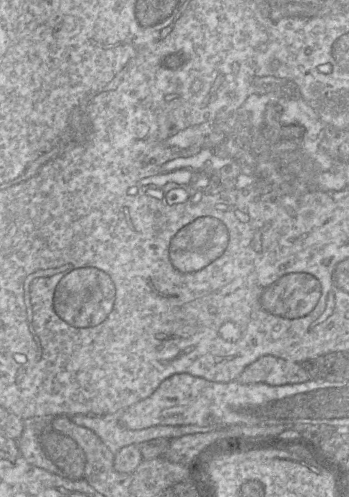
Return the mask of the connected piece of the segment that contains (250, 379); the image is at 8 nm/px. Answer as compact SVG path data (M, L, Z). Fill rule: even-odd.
M264 355L249 364L236 380L242 384L265 383L280 386L306 382L310 377L300 363Z

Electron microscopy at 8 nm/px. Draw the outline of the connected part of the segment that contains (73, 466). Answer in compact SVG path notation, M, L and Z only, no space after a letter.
M51 427L41 434L40 441L45 453L63 472L63 476L71 480L83 479L86 458L76 441Z

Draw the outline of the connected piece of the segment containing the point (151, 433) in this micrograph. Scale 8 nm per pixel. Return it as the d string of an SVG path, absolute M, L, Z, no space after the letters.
M74 415L70 417L76 425L93 431L112 451L117 453L121 448L142 444L154 439L174 439L188 434L206 433L215 428L226 426L196 426L196 425L158 425L141 430L131 430L121 427L116 415L86 416Z

